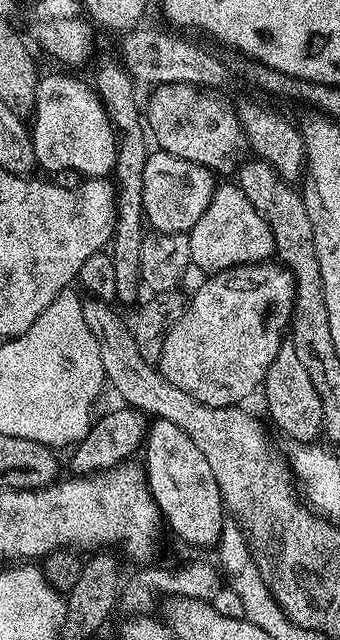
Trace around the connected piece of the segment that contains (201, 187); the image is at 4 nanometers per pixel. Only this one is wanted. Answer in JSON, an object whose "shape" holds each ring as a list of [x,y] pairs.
{"shape":[[[161,151],[149,156],[143,173],[143,211],[149,228],[158,235],[189,234],[200,215],[204,215],[215,188],[215,174],[203,165]]]}

